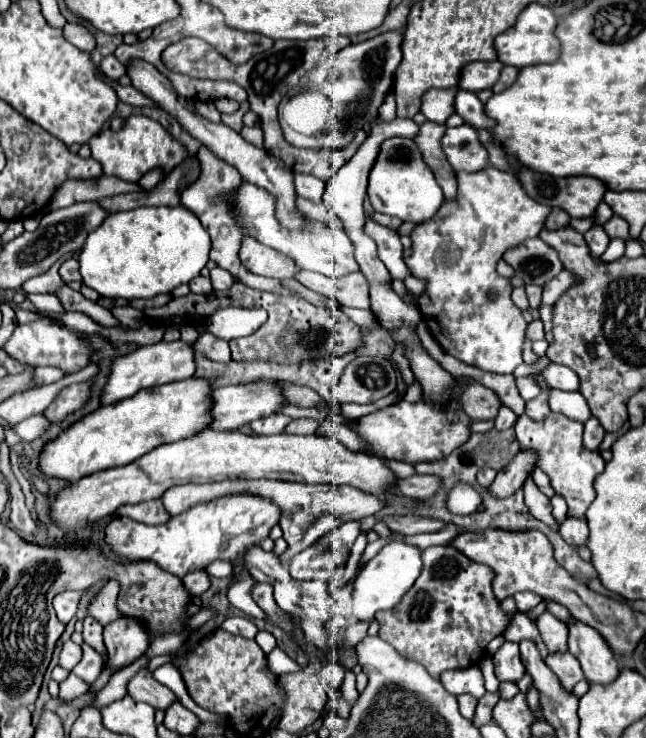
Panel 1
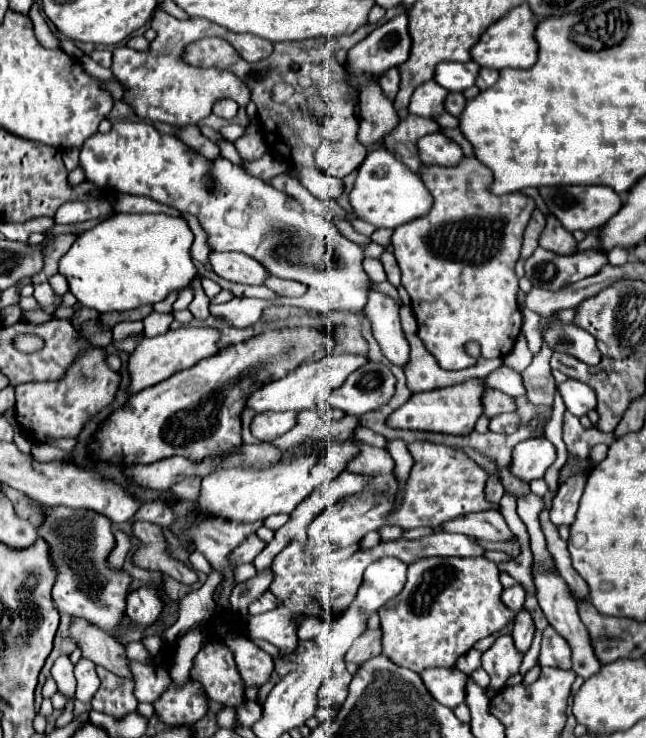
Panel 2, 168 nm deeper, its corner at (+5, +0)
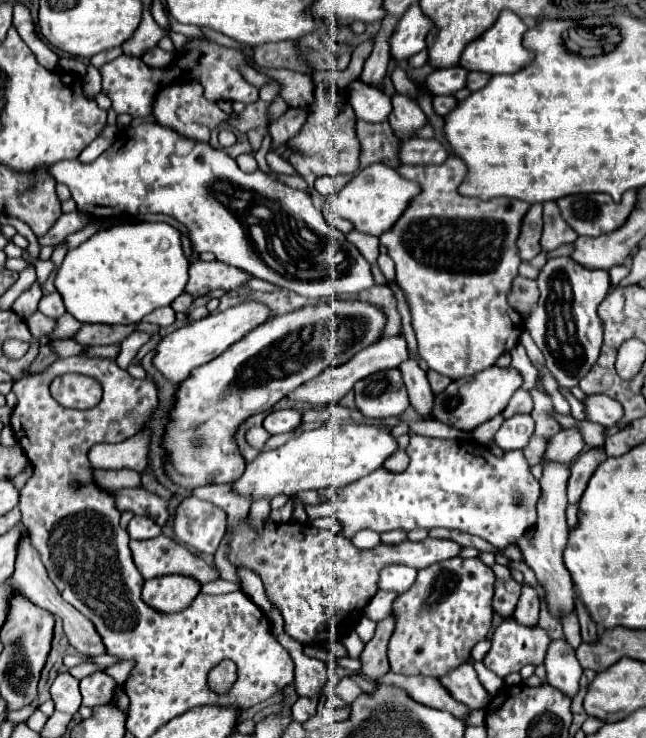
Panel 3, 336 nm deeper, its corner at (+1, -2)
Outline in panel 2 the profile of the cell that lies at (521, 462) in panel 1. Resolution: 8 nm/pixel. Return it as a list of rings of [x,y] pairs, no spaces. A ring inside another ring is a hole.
[[[529,438],[513,448],[511,474],[523,482],[543,478],[547,468],[555,462],[555,446],[547,438]]]

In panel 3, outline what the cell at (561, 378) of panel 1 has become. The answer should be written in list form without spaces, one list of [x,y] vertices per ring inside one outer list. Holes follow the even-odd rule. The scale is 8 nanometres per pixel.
[[[593,394],[585,398],[585,412],[591,422],[599,422],[607,428],[615,426],[623,418],[623,408],[613,398],[603,394]]]

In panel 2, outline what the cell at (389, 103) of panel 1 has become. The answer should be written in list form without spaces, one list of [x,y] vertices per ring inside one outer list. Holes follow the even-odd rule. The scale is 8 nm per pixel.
[[[391,68],[389,72],[385,72],[381,76],[381,80],[379,80],[379,86],[383,88],[383,94],[389,100],[393,100],[395,94],[397,94],[397,90],[399,90],[399,72],[397,72],[397,68]]]

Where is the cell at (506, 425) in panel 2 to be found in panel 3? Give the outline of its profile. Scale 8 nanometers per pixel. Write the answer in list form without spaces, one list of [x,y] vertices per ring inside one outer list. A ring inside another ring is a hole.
[[[513,416],[513,418],[507,418],[501,424],[501,428],[497,430],[493,442],[503,452],[523,450],[529,444],[529,438],[531,438],[533,430],[535,430],[535,424],[533,424],[531,416]]]

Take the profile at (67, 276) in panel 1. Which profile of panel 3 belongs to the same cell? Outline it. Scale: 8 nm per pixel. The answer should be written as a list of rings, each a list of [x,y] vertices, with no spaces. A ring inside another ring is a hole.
[[[57,292],[43,296],[39,302],[39,312],[43,312],[49,318],[61,318],[65,314],[65,306],[63,306],[61,296]]]

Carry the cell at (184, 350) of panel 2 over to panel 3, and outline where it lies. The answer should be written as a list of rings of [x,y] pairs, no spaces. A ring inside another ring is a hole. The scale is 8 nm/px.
[[[245,300],[237,306],[227,308],[225,312],[209,314],[207,318],[191,322],[179,330],[171,332],[169,336],[165,336],[157,346],[157,354],[153,358],[153,364],[161,374],[165,374],[167,380],[183,382],[197,366],[207,364],[213,358],[217,358],[219,354],[223,354],[231,344],[241,340],[255,326],[261,326],[263,322],[267,322],[267,318],[271,318],[271,308],[267,304],[261,304],[255,300]]]

